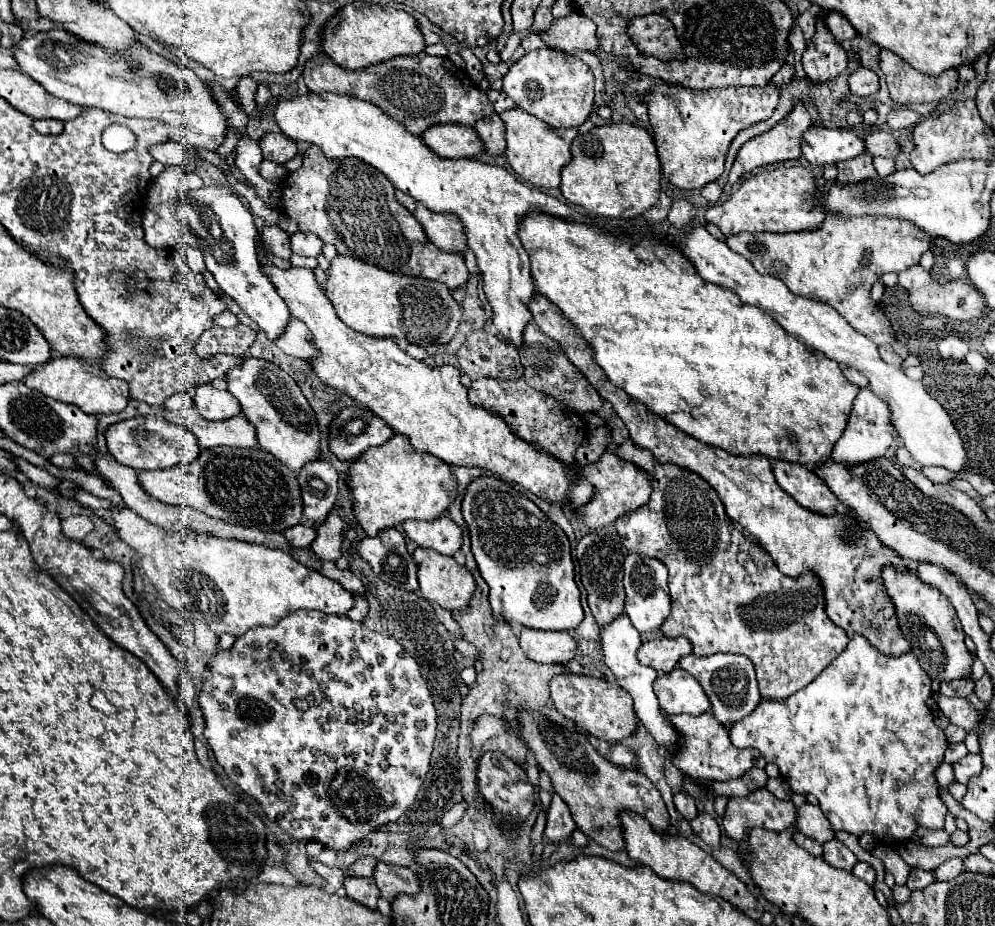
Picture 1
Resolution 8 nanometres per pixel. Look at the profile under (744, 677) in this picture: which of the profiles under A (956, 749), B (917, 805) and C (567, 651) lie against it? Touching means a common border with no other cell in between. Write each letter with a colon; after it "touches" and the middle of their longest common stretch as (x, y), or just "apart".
A: apart
B: touches (749, 714)
C: apart

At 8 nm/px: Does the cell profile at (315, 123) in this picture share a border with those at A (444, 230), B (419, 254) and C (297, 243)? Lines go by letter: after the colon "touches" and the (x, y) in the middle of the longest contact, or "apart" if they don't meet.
A: touches (436, 213)
B: touches (357, 159)
C: apart

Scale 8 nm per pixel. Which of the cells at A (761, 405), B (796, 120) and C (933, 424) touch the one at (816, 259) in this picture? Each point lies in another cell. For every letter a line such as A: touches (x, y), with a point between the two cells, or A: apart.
A: apart
B: apart
C: touches (801, 295)

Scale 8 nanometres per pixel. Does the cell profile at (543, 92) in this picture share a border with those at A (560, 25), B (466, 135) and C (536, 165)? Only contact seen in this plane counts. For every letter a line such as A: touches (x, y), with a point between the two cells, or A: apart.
A: touches (561, 50)
B: apart
C: touches (544, 121)

